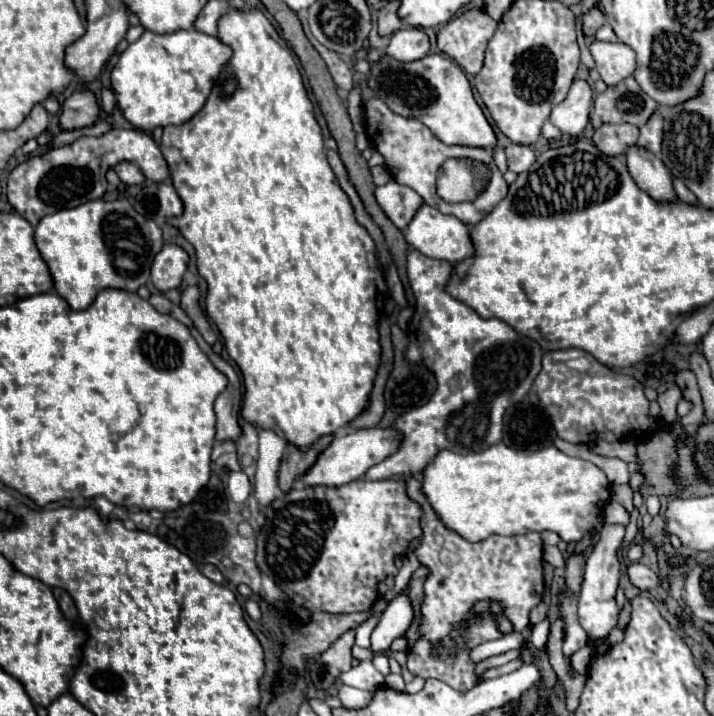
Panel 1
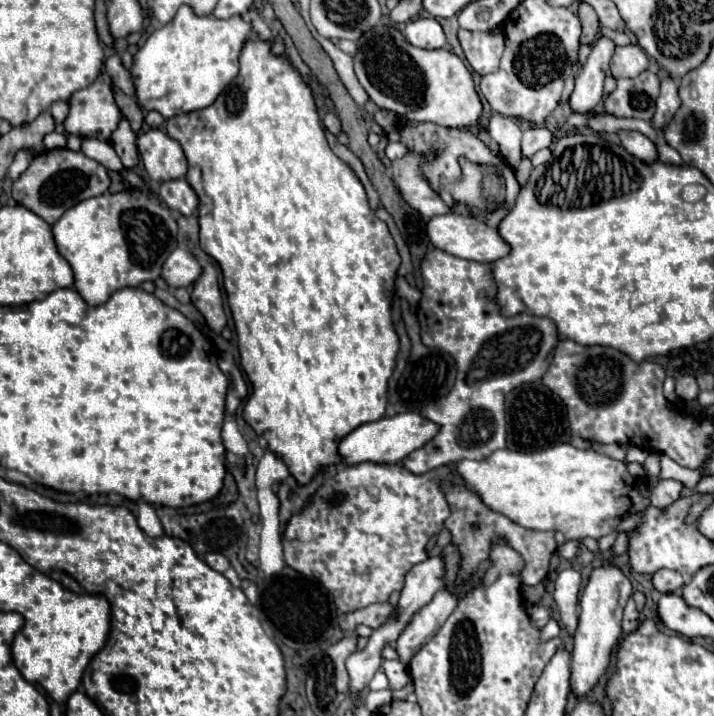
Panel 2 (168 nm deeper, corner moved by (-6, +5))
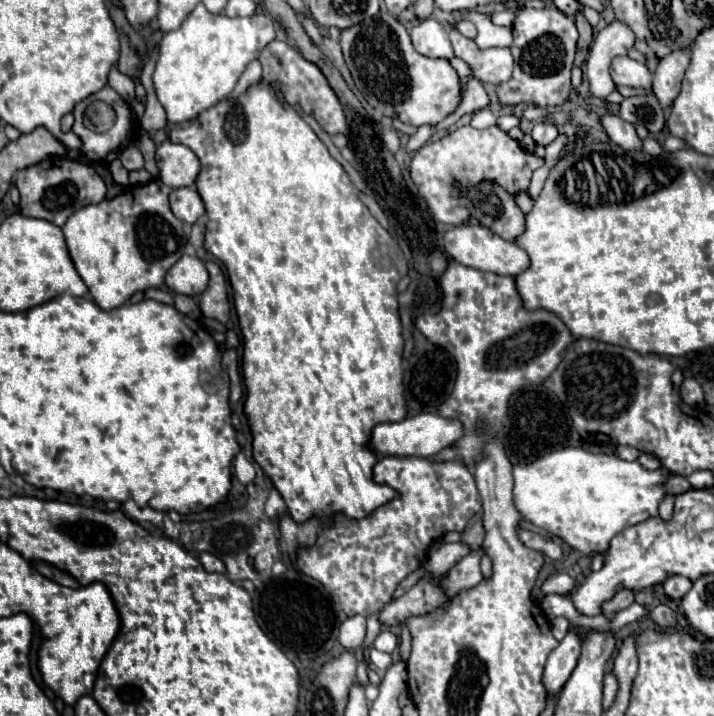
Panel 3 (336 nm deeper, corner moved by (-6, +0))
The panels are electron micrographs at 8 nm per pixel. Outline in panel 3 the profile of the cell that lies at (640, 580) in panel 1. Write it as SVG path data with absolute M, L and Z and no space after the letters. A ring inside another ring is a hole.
M672 576L664 582L664 592L672 598L672 600L680 600L688 590L692 588L692 580L684 578L684 576Z

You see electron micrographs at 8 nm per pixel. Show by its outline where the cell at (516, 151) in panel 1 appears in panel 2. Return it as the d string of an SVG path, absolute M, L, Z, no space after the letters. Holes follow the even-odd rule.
M532 127L526 129L522 135L522 157L532 157L536 151L550 147L552 133L546 127Z

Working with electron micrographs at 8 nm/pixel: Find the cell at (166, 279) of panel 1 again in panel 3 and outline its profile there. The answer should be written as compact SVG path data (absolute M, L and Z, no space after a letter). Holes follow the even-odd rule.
M184 254L166 274L166 286L176 294L196 296L208 286L208 270L198 256Z

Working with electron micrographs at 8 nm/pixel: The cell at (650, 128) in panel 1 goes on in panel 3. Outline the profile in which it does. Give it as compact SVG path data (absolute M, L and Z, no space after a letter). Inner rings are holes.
M684 46L684 50L674 50L672 54L668 54L668 58L662 58L658 62L658 68L654 72L654 94L662 108L670 106L680 92L680 82L684 78L688 62L690 46Z

